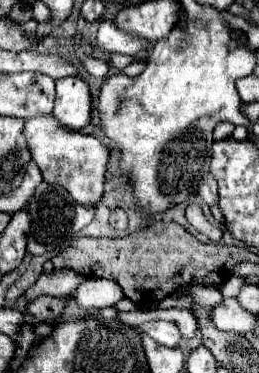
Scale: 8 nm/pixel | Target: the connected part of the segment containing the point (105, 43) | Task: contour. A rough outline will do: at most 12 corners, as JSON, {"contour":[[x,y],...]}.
{"contour":[[100,22],[92,50],[136,54],[150,44]]}

